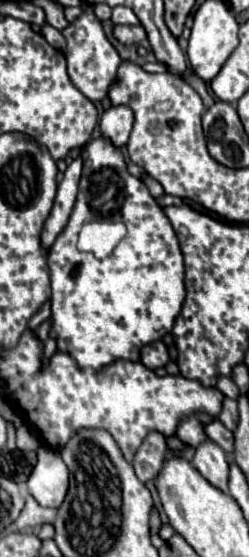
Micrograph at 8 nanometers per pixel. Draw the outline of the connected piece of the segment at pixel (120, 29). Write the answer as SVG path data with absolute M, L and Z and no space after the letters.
M114 25L112 29L114 37L124 43L124 45L134 45L140 43L142 39L146 39L146 31L144 27L130 27L130 25Z

